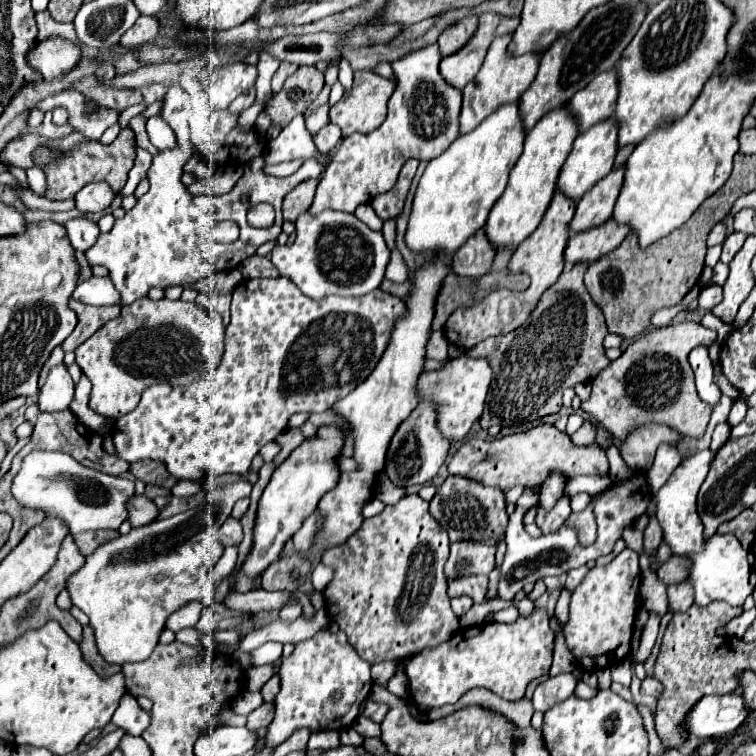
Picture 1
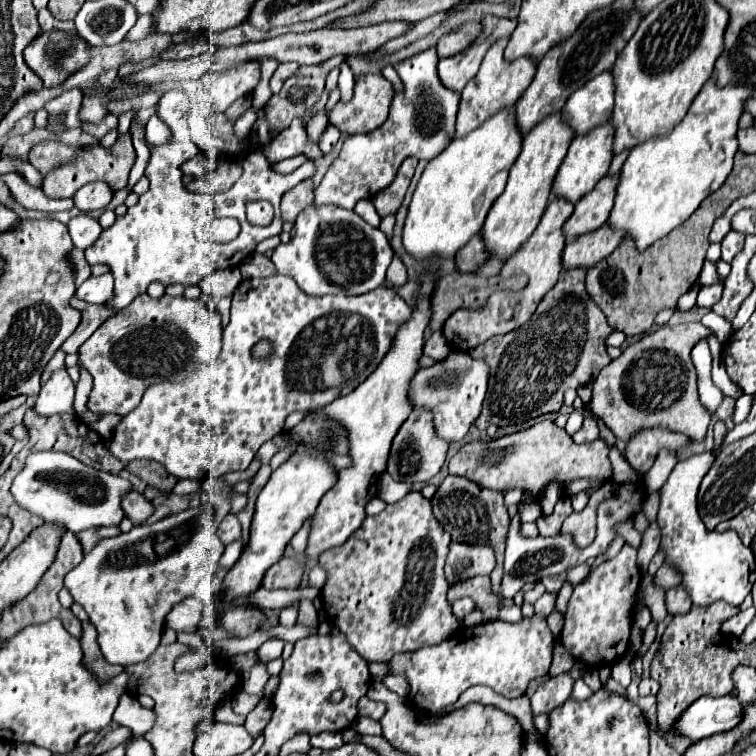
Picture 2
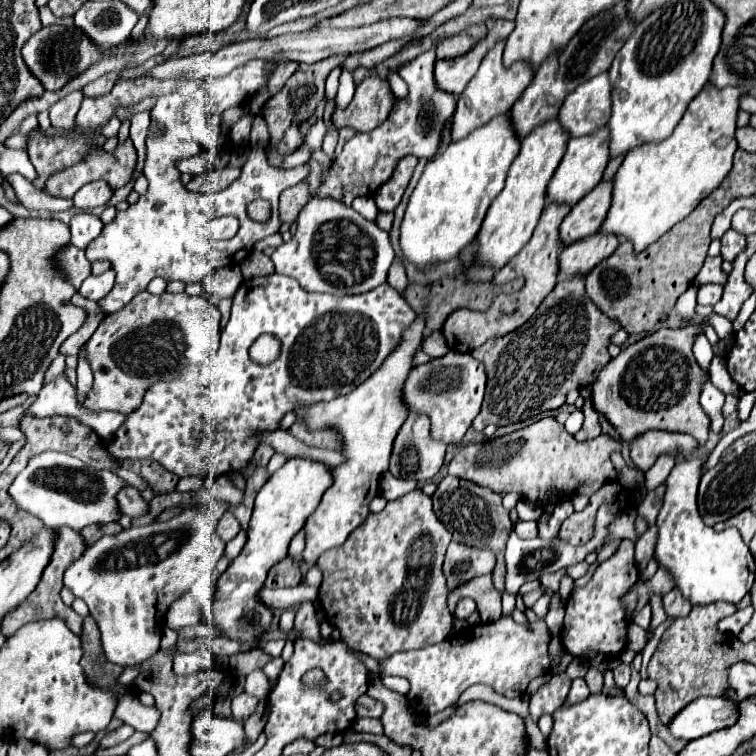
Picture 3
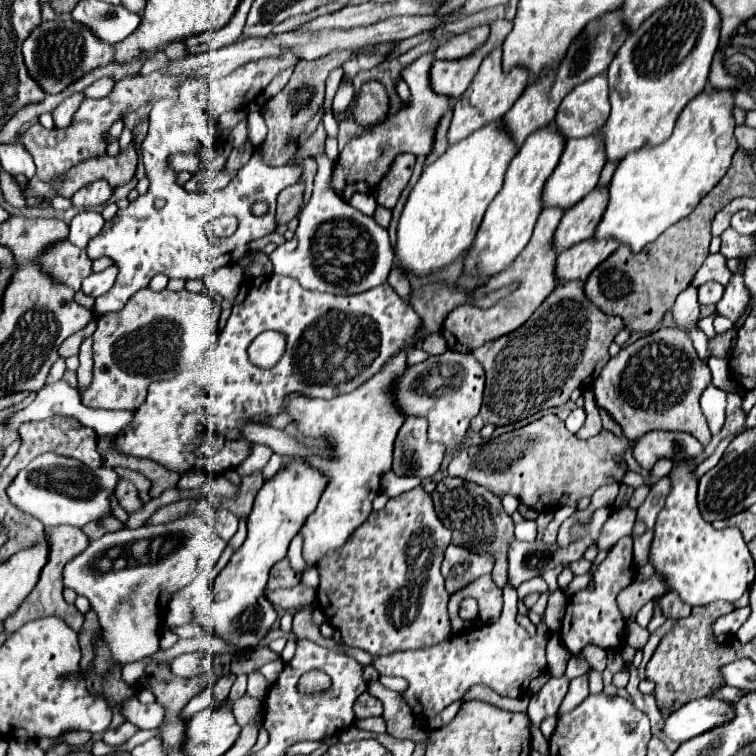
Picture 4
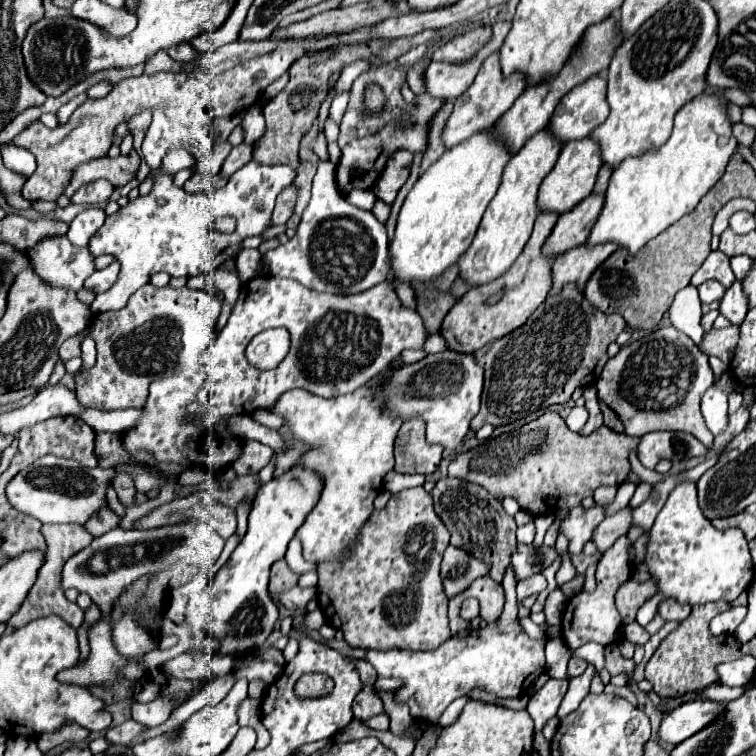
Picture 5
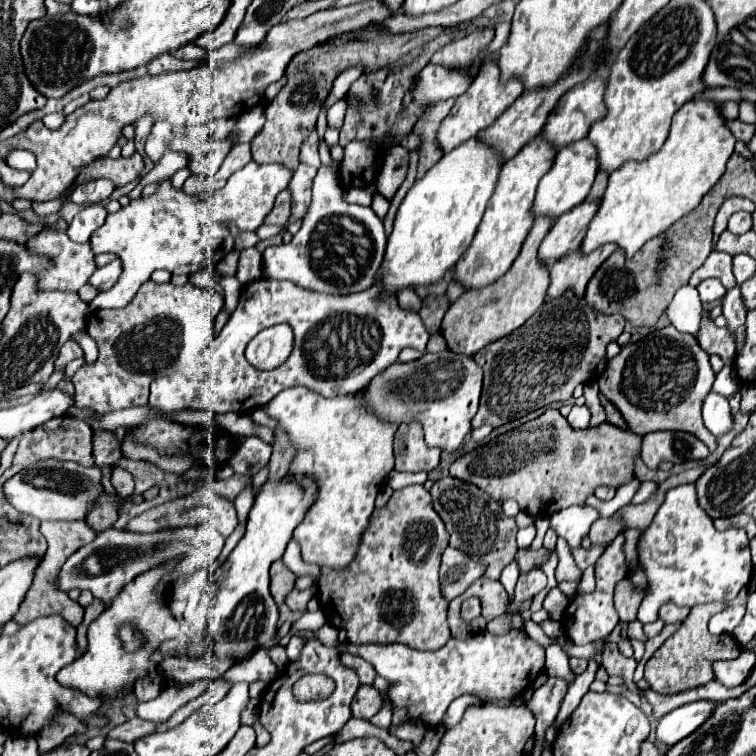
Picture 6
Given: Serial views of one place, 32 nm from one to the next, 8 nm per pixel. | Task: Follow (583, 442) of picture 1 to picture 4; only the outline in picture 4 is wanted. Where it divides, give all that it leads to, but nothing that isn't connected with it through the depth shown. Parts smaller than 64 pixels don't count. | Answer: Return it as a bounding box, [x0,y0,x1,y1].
[576,388,602,438]

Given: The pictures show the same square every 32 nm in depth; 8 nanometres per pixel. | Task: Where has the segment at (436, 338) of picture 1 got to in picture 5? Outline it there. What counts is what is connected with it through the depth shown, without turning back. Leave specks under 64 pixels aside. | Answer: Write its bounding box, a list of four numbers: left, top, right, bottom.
[424,334,446,354]

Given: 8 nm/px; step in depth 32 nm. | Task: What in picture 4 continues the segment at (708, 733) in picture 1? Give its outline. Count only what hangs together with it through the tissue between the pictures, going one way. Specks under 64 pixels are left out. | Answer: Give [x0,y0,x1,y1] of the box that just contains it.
[664,698,734,742]

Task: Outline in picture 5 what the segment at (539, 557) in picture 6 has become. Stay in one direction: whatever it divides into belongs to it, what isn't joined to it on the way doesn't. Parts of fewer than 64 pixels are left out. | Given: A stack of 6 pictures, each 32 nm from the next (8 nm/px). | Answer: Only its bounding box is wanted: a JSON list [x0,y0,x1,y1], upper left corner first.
[512,544,560,582]

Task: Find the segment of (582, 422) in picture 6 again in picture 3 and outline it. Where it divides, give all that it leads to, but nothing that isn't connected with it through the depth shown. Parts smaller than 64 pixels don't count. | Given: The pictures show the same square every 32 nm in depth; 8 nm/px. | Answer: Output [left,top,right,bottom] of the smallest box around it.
[566,410,584,434]

